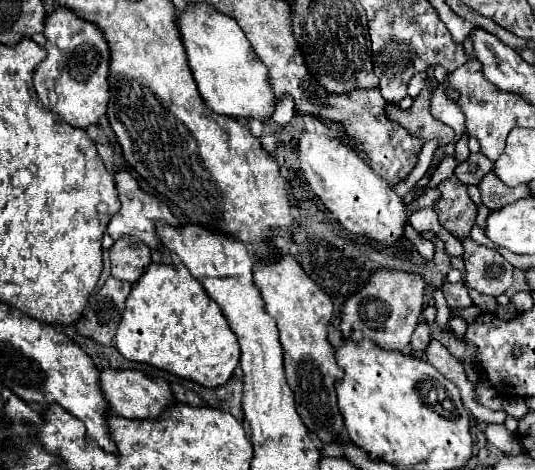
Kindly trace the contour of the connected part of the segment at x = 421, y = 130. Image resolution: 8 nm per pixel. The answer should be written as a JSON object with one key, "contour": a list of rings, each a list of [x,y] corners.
{"contour":[[[423,90],[413,106],[409,110],[401,110],[399,106],[395,104],[389,104],[387,106],[387,116],[389,120],[395,120],[397,124],[405,126],[409,130],[409,134],[421,138],[423,142],[427,140],[441,140],[441,146],[445,146],[447,142],[453,142],[455,140],[455,132],[445,126],[443,122],[439,122],[437,118],[431,116],[431,92],[429,90]]]}

